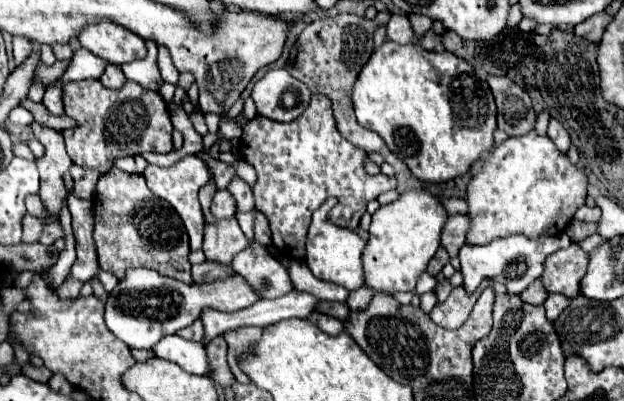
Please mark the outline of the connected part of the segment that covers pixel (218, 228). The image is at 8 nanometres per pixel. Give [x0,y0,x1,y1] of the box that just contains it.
[204,218,250,266]

